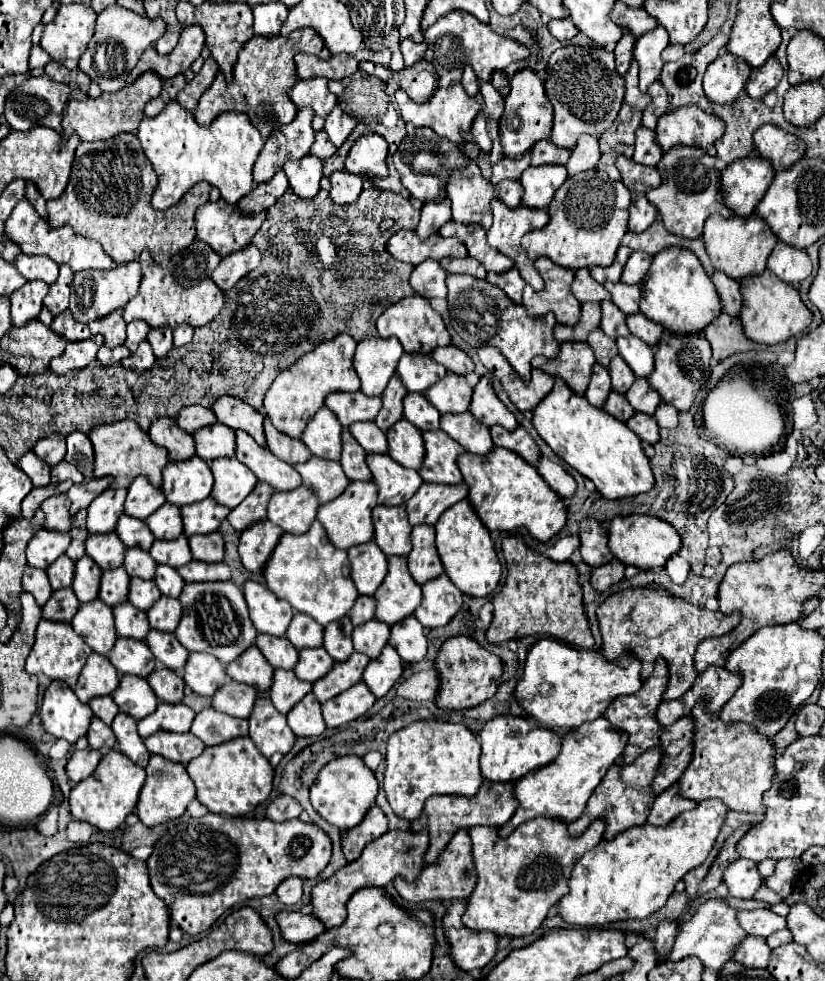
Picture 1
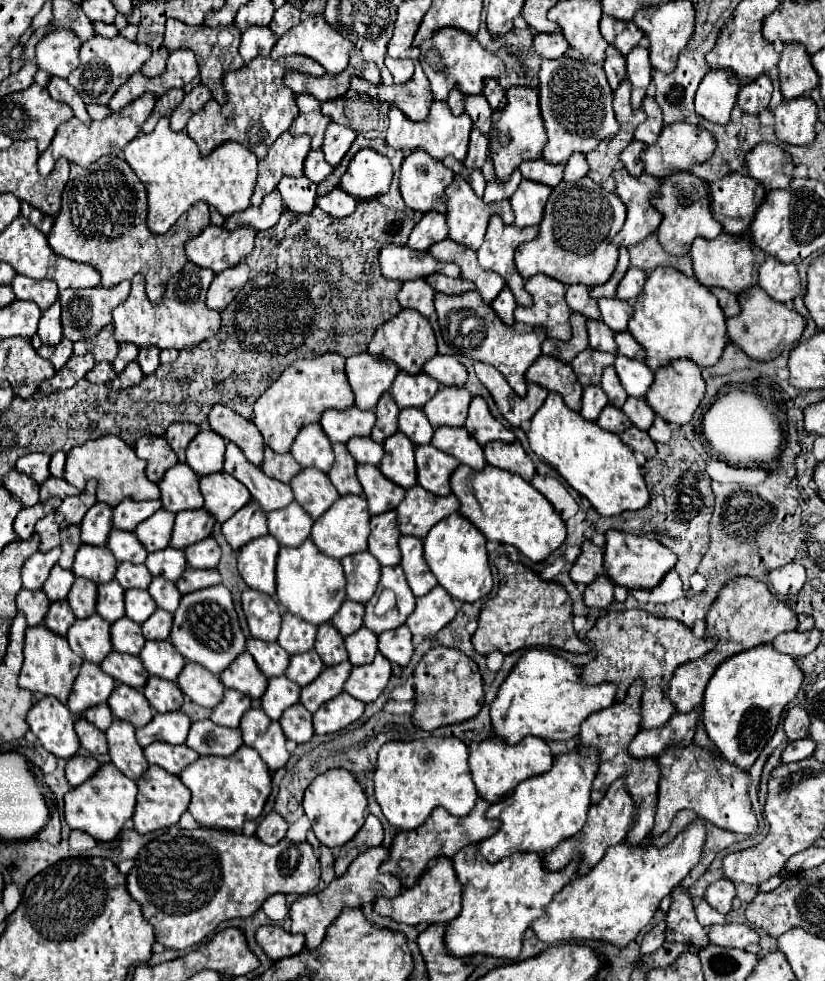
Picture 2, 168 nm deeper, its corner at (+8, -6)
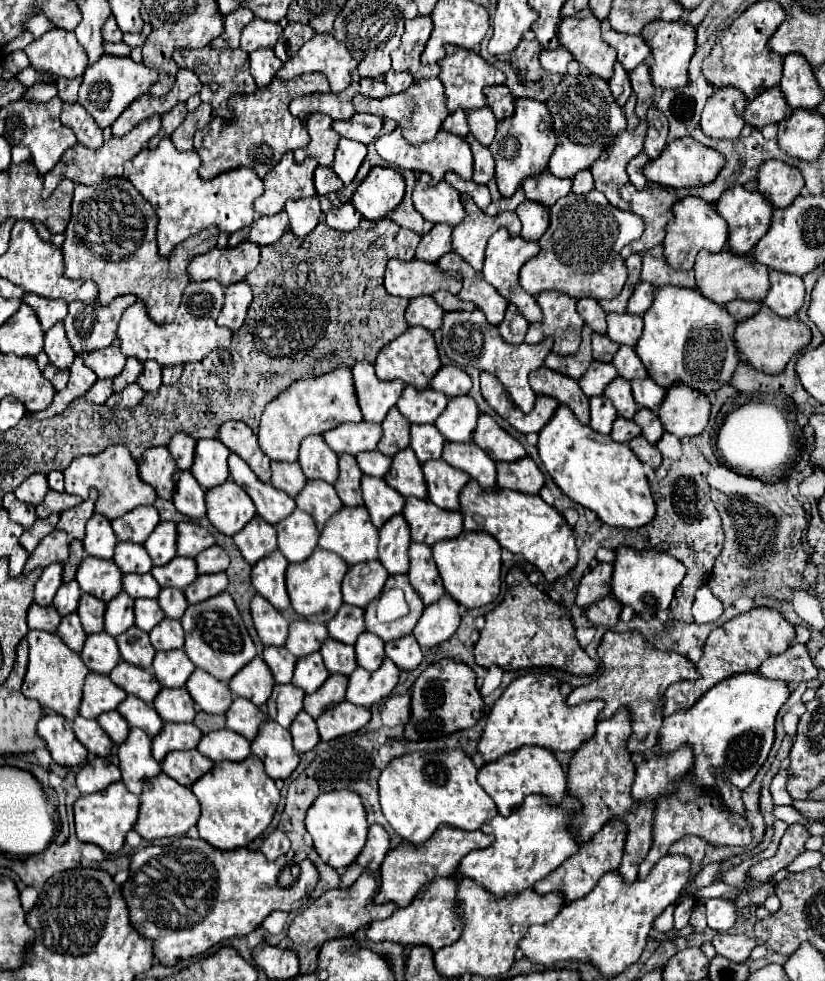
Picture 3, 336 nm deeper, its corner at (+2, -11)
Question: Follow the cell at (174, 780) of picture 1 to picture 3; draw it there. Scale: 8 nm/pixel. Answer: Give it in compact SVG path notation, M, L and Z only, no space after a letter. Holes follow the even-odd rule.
M159 774L153 780L147 780L141 792L141 808L139 818L135 822L135 832L145 840L157 840L167 836L185 836L191 826L197 824L201 816L199 800L193 796L193 792L187 786L177 784L171 776Z

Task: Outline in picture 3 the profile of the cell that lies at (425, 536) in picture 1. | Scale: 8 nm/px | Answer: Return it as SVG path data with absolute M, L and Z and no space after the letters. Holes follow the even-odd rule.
M413 542L409 546L409 558L411 558L411 568L409 568L407 576L411 580L411 586L421 596L425 606L437 602L445 594L445 588L441 584L437 564L433 564L431 548L427 544Z

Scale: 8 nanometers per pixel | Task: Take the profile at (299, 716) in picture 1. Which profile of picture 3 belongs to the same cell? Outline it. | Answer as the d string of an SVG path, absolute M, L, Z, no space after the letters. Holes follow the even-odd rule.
M301 712L293 720L289 732L293 736L293 748L299 754L313 750L317 746L317 742L319 742L319 732L317 732L317 726L315 726L315 720L307 712Z

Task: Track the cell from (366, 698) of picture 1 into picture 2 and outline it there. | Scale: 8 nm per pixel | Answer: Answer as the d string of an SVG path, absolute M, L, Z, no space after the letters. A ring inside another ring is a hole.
M339 693L331 701L327 701L319 711L313 715L313 727L317 735L335 733L339 729L345 729L347 725L355 723L363 715L365 703L351 697L349 693Z

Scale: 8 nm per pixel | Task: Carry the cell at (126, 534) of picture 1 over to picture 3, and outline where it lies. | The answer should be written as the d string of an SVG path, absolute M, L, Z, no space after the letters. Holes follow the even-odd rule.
M119 542L117 548L115 548L115 556L113 556L113 562L119 566L119 570L123 574L131 574L131 572L137 572L137 574L145 574L153 568L151 560L149 560L149 554L145 552L143 546L139 544L125 544L125 542Z

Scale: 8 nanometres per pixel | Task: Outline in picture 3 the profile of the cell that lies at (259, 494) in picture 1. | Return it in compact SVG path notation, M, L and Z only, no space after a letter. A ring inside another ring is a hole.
M255 516L241 532L233 536L237 548L241 550L243 558L253 566L261 558L269 556L277 550L277 534L271 524Z

